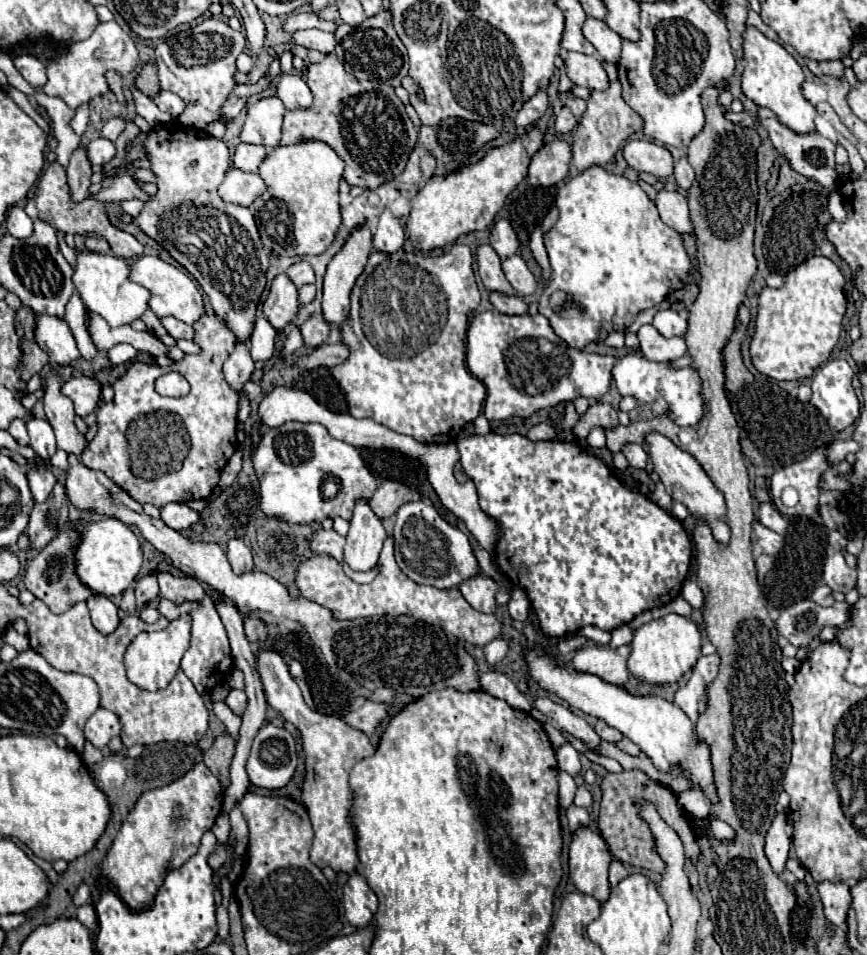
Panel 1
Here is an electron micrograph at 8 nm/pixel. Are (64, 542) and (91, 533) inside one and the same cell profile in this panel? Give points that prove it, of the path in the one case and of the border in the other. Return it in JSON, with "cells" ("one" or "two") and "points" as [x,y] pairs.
{"cells":"two","points":[[75,527],[79,534],[79,540],[76,542],[73,552],[75,575],[94,594]]}

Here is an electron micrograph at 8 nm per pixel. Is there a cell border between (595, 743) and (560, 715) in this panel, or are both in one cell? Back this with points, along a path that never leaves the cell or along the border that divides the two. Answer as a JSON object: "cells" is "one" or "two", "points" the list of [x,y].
{"cells":"one","points":[[580,725]]}

